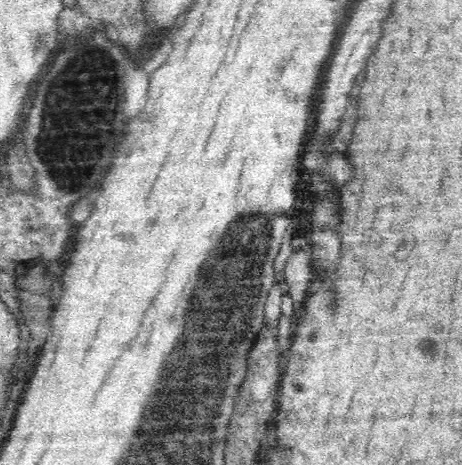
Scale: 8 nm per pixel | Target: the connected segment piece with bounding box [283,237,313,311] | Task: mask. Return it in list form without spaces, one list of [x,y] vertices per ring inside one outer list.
[[[308,237],[301,241],[300,251],[292,253],[286,261],[284,272],[285,281],[289,286],[290,294],[296,311],[299,304],[306,298],[306,289],[309,287],[310,279],[313,278],[313,268],[310,264],[310,252],[306,252],[310,248]]]

